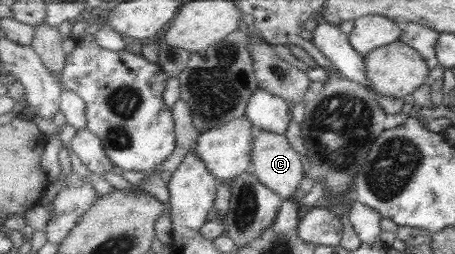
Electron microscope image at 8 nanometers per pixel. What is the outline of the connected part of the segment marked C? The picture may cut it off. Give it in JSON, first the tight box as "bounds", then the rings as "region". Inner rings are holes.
{"bounds":[251,128,307,200],"region":[[[256,128],[253,162],[251,164],[251,171],[259,177],[259,181],[279,194],[282,200],[293,199],[293,194],[299,190],[307,170],[304,156],[294,148],[294,145],[285,135],[258,128]]]}

